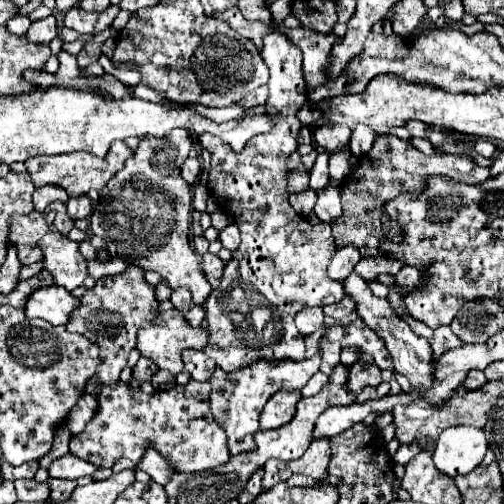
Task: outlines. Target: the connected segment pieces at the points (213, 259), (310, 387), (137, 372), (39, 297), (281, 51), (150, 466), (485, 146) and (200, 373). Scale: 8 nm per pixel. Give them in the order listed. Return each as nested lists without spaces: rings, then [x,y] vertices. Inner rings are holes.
[[[206,253],[202,257],[202,271],[208,279],[208,283],[212,287],[218,287],[220,285],[220,277],[222,277],[222,269],[224,269],[224,263],[220,261],[218,255],[212,255],[212,253]]]
[[[316,373],[316,375],[314,375],[314,377],[312,377],[304,387],[302,387],[302,395],[304,395],[304,397],[306,397],[306,395],[308,395],[308,397],[316,395],[316,393],[324,387],[326,381],[328,381],[328,377],[326,377],[324,373]]]
[[[140,357],[140,361],[136,363],[136,367],[132,369],[132,381],[130,381],[132,389],[138,391],[140,383],[142,383],[142,381],[150,381],[156,371],[158,371],[158,367],[152,365],[152,361],[148,361],[146,357]]]
[[[52,285],[44,289],[36,289],[26,305],[26,317],[40,317],[46,319],[52,325],[66,325],[70,313],[80,305],[72,293],[68,293],[64,287]]]
[[[284,33],[266,35],[262,59],[270,69],[268,87],[304,87],[306,92],[302,77],[302,53]]]
[[[150,447],[150,449],[144,453],[144,457],[142,457],[138,469],[146,471],[146,473],[148,473],[156,483],[160,483],[160,485],[166,485],[168,479],[170,479],[170,475],[174,473],[174,469],[170,467],[170,463],[168,463],[154,447]]]
[[[476,139],[474,149],[476,149],[482,157],[492,159],[492,157],[494,157],[494,151],[496,151],[496,145],[494,145],[492,141],[486,141],[486,139]]]
[[[186,349],[182,353],[184,365],[190,371],[192,379],[196,381],[208,381],[216,369],[216,363],[212,361],[212,357],[208,357],[204,351],[196,351],[196,349]]]

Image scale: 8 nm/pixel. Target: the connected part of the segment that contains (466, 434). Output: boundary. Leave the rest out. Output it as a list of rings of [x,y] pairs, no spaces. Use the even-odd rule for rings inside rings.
[[[472,425],[448,427],[440,433],[434,449],[434,465],[450,477],[466,475],[478,467],[486,455],[488,441],[482,429]]]

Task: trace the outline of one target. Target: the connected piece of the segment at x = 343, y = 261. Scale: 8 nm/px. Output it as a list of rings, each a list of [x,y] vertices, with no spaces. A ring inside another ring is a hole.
[[[348,245],[348,247],[338,249],[330,261],[328,277],[332,277],[334,281],[344,281],[344,277],[348,277],[348,273],[352,273],[352,269],[358,261],[360,261],[360,251],[356,247]]]

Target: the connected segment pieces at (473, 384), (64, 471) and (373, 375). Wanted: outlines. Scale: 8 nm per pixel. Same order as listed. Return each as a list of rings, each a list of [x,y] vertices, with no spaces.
[[[472,371],[472,373],[468,373],[468,377],[466,377],[466,381],[464,381],[464,387],[468,387],[468,389],[478,389],[478,387],[482,387],[484,383],[486,383],[484,371]]]
[[[72,453],[56,459],[48,467],[50,477],[60,477],[60,479],[80,479],[84,475],[94,475],[98,471],[96,465],[90,465],[88,461],[74,457]]]
[[[358,361],[350,367],[350,375],[348,375],[348,389],[352,393],[360,393],[366,385],[380,385],[382,377],[380,377],[380,369],[376,365],[368,365],[366,361]]]

